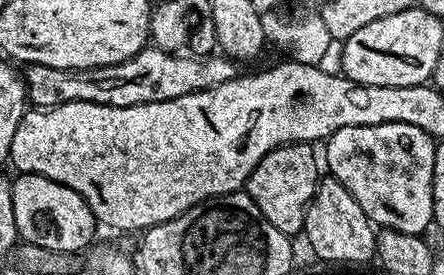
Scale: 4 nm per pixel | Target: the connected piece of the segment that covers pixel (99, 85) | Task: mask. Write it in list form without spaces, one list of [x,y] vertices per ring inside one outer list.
[[[147,46],[139,50],[132,58],[119,64],[104,66],[103,68],[87,68],[85,70],[71,70],[69,68],[53,68],[52,66],[29,65],[25,69],[26,94],[29,103],[34,108],[55,108],[68,102],[96,102],[97,104],[110,104],[111,106],[136,106],[148,102],[164,102],[168,98],[180,98],[189,92],[199,92],[205,88],[215,88],[239,75],[235,61],[229,56],[215,54],[197,60],[194,56],[173,56],[170,51],[162,46]]]

